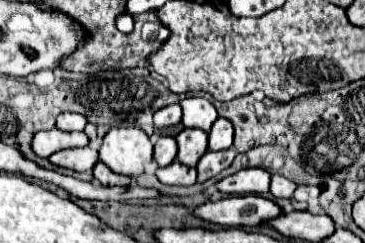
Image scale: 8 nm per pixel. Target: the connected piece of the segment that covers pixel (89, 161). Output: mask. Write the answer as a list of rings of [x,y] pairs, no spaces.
[[[90,147],[82,149],[64,149],[48,157],[50,163],[58,167],[66,167],[72,171],[92,171],[92,167],[98,163],[98,151]]]

